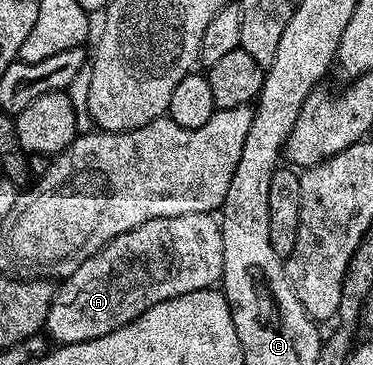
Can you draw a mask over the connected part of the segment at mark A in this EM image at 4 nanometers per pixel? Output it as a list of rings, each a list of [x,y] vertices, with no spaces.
[[[214,213],[148,219],[148,223],[140,223],[140,227],[124,231],[124,235],[116,235],[116,239],[96,251],[96,255],[84,259],[84,263],[80,263],[80,267],[76,267],[72,275],[65,277],[54,290],[52,307],[48,307],[44,329],[49,340],[58,345],[75,345],[100,339],[100,335],[108,335],[132,323],[132,319],[144,315],[148,307],[164,303],[164,299],[176,299],[178,295],[188,295],[188,291],[217,286],[222,280],[223,271],[222,226]]]

